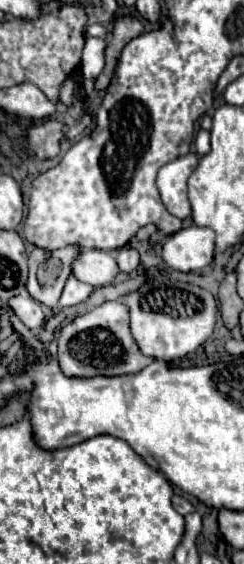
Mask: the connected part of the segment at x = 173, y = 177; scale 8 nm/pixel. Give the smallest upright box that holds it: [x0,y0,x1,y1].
[158,154,198,220]

